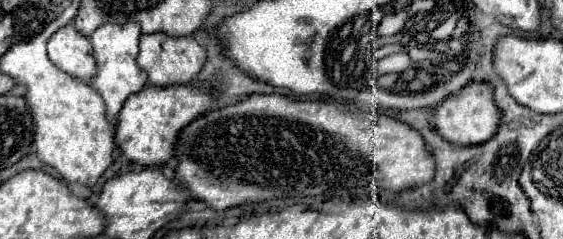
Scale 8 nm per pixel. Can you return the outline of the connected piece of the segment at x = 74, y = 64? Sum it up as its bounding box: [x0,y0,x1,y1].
[47,24,95,82]

